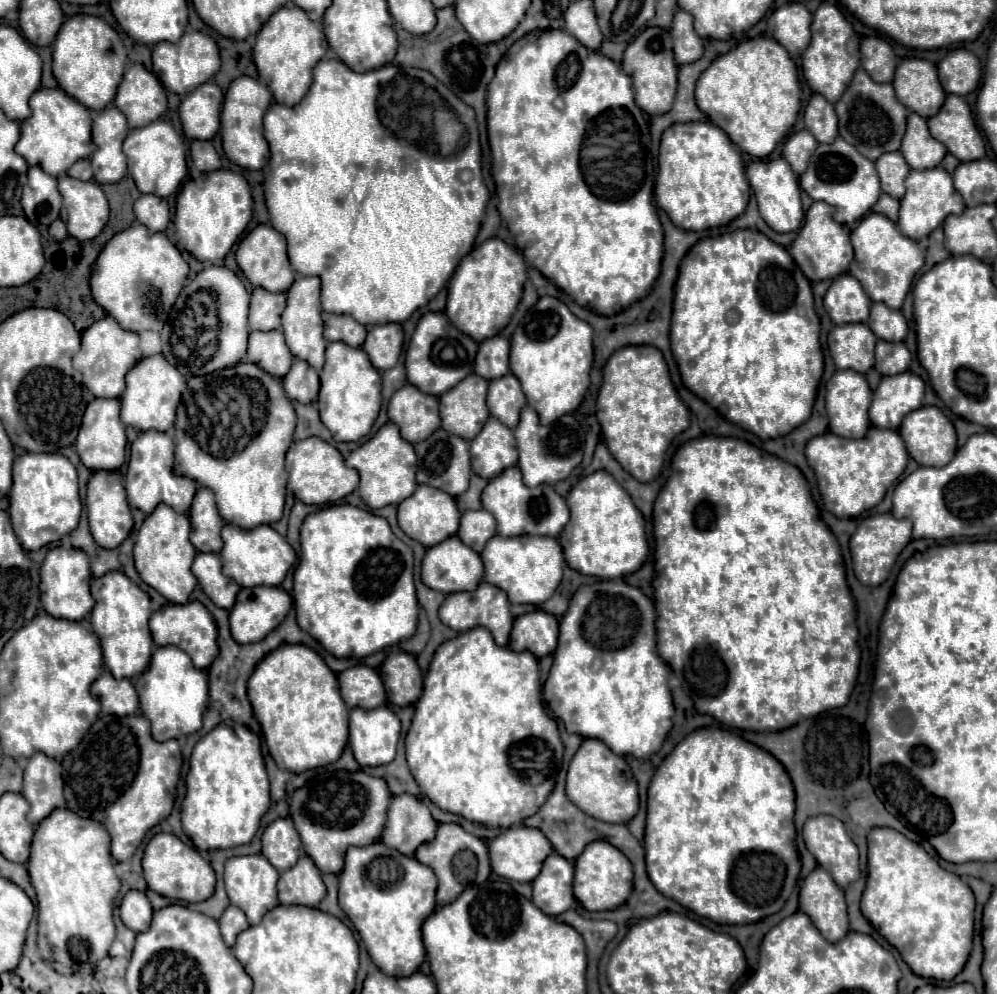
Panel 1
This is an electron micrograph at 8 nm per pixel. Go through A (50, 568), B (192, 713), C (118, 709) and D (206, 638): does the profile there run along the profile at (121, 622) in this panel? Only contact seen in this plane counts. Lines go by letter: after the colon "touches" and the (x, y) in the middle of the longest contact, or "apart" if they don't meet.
A: touches (92, 597)
B: touches (148, 666)
C: touches (115, 677)
D: touches (150, 630)

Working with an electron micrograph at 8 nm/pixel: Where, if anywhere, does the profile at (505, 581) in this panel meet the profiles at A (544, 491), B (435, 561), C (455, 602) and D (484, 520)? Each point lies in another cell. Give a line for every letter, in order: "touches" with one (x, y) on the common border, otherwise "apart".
A: touches (527, 534)
B: touches (482, 565)
C: touches (499, 588)
D: touches (488, 541)

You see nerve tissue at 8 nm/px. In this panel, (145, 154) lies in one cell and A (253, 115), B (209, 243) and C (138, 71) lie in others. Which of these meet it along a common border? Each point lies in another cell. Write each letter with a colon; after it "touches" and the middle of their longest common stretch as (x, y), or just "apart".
A: apart
B: touches (182, 184)
C: touches (146, 125)

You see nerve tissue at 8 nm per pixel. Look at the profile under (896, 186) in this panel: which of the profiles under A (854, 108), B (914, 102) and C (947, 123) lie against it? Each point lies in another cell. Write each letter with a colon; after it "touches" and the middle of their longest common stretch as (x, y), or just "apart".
A: touches (885, 153)
B: apart
C: apart

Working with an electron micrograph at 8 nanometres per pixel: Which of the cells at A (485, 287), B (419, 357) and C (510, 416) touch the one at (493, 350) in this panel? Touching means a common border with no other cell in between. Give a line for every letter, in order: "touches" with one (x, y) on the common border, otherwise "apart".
A: touches (488, 338)
B: touches (475, 358)
C: touches (499, 377)

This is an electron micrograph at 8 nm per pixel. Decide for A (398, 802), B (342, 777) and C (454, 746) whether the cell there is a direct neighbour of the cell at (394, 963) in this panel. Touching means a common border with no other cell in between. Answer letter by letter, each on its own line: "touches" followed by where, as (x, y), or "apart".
A: touches (395, 849)
B: touches (357, 846)
C: apart

